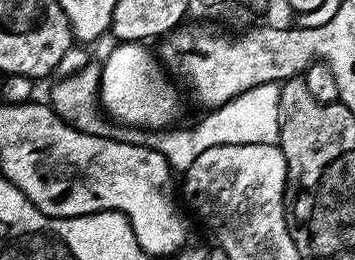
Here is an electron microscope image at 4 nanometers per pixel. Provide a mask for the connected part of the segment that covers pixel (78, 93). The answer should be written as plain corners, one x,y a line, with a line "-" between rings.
97,61
86,62
78,71
56,82
51,91
50,106
55,113
66,123
81,132
93,136
109,136
124,141
126,144
145,145
156,148
169,162
171,170
185,173
196,161
200,154
216,145
272,145
279,143
280,133
280,86
278,83
256,85
236,97
232,97
223,106
209,110
196,125
188,129
164,129
158,132
148,131
140,127
124,127
111,125
111,122
100,110
100,92
102,80
102,63

